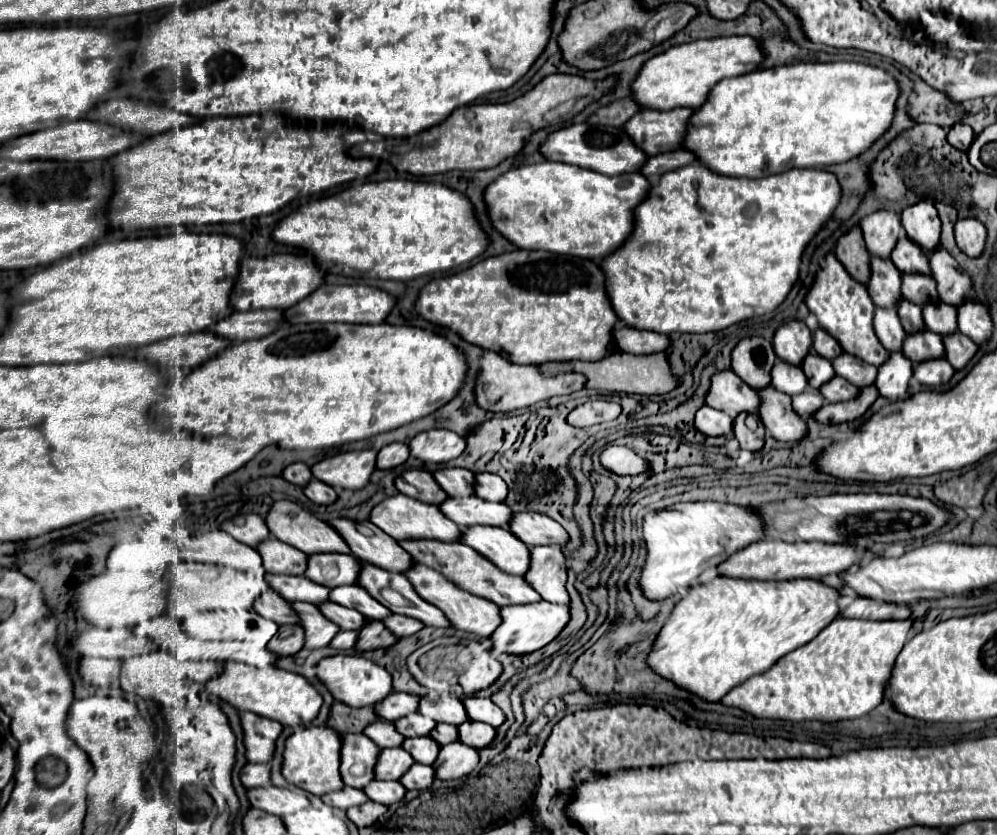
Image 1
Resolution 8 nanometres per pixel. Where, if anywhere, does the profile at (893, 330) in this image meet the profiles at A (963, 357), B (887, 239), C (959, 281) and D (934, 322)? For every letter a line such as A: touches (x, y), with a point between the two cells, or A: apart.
A: apart
B: apart
C: apart
D: apart

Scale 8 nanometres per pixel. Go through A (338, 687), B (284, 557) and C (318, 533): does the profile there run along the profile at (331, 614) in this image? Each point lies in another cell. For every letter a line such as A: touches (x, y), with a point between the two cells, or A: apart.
A: apart
B: apart
C: apart

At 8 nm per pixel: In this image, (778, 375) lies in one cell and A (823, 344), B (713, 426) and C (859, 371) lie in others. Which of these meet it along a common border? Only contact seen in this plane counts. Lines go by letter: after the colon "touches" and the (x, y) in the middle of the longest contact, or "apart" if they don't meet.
A: apart
B: apart
C: apart

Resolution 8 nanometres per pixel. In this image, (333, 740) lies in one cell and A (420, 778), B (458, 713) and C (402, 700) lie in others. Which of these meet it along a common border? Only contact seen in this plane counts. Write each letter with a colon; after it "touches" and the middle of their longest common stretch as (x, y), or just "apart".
A: apart
B: apart
C: apart

